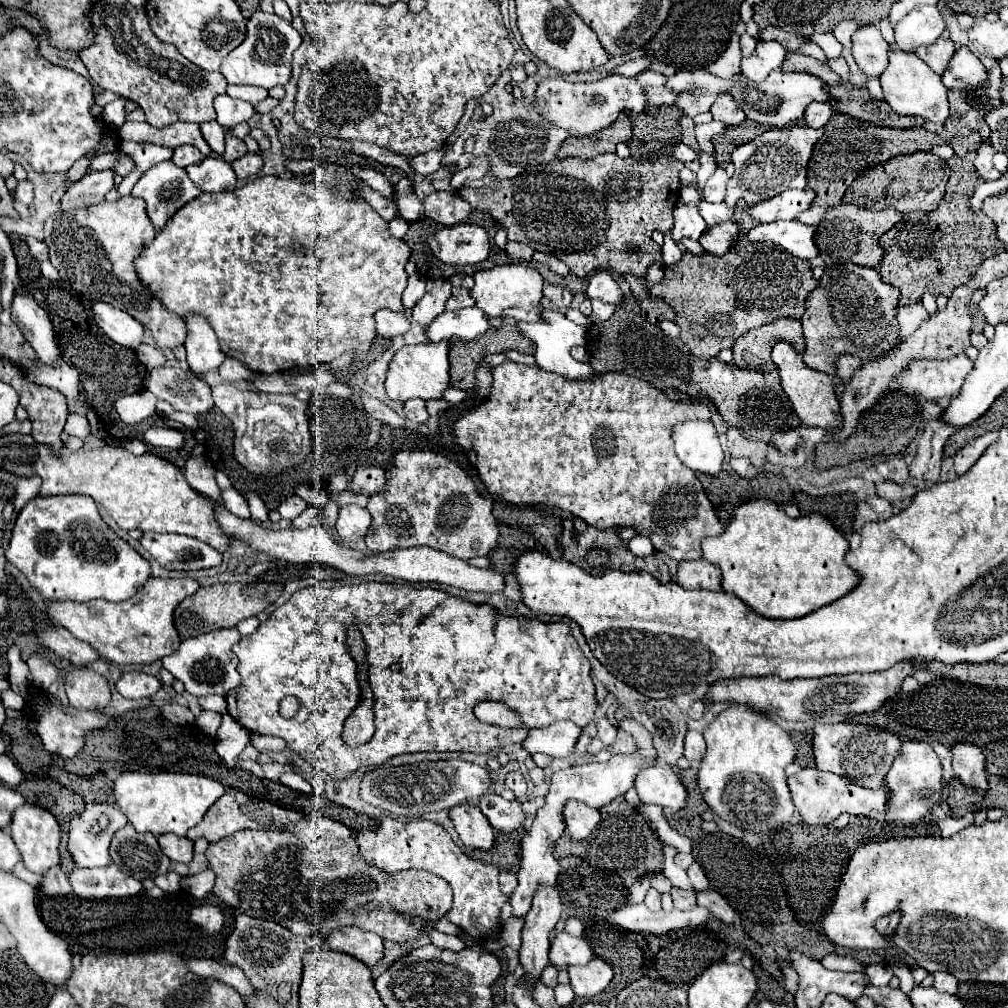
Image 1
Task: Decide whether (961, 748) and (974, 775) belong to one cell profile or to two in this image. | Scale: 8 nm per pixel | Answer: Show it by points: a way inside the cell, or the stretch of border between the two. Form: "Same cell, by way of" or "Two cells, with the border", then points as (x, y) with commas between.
Same cell, by way of (977, 773)

